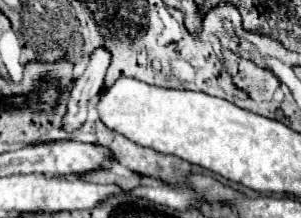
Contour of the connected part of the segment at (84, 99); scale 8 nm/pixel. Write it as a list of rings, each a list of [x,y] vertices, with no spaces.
[[[95,49],[91,55],[87,71],[75,81],[75,85],[71,89],[67,113],[65,113],[63,123],[61,123],[61,131],[73,133],[75,129],[79,129],[85,123],[91,99],[101,93],[107,67],[109,67],[109,51]]]

